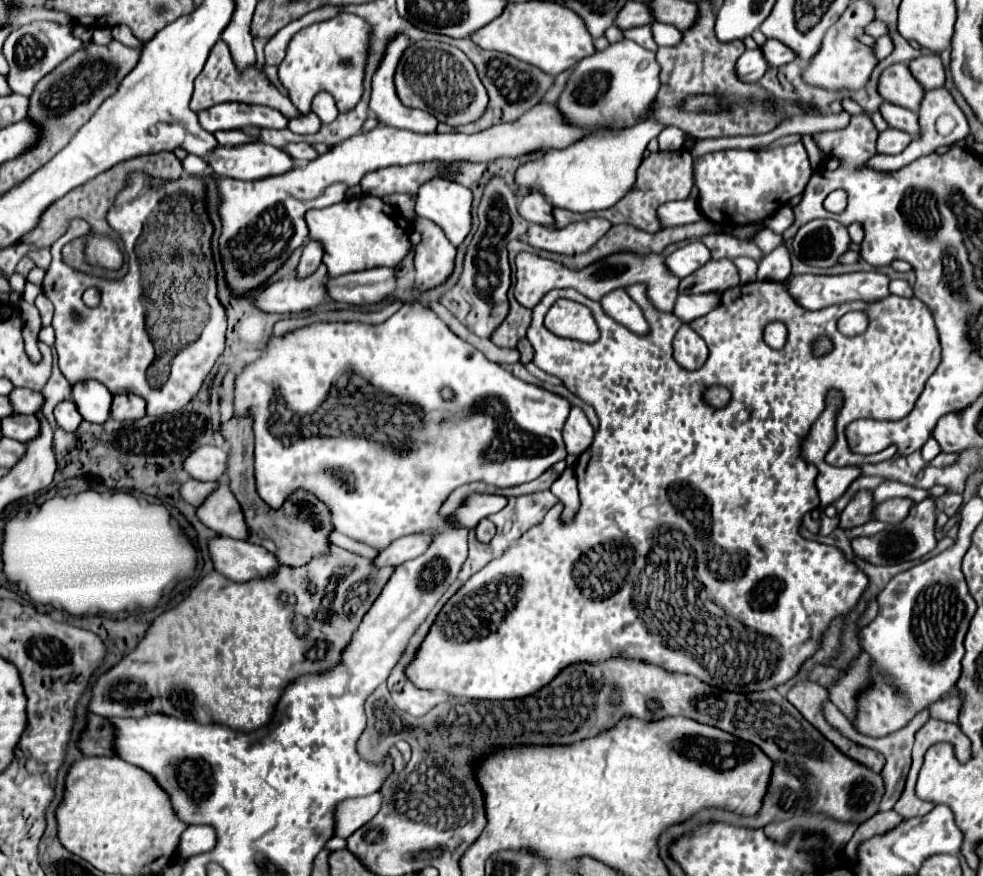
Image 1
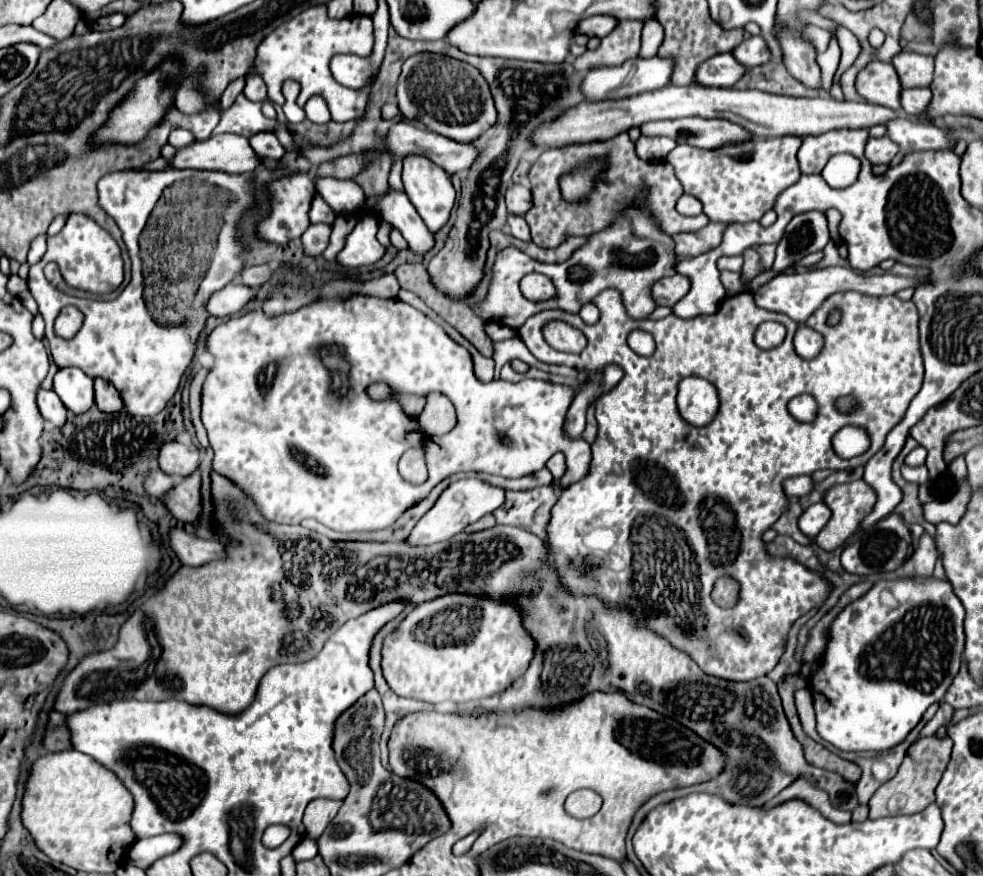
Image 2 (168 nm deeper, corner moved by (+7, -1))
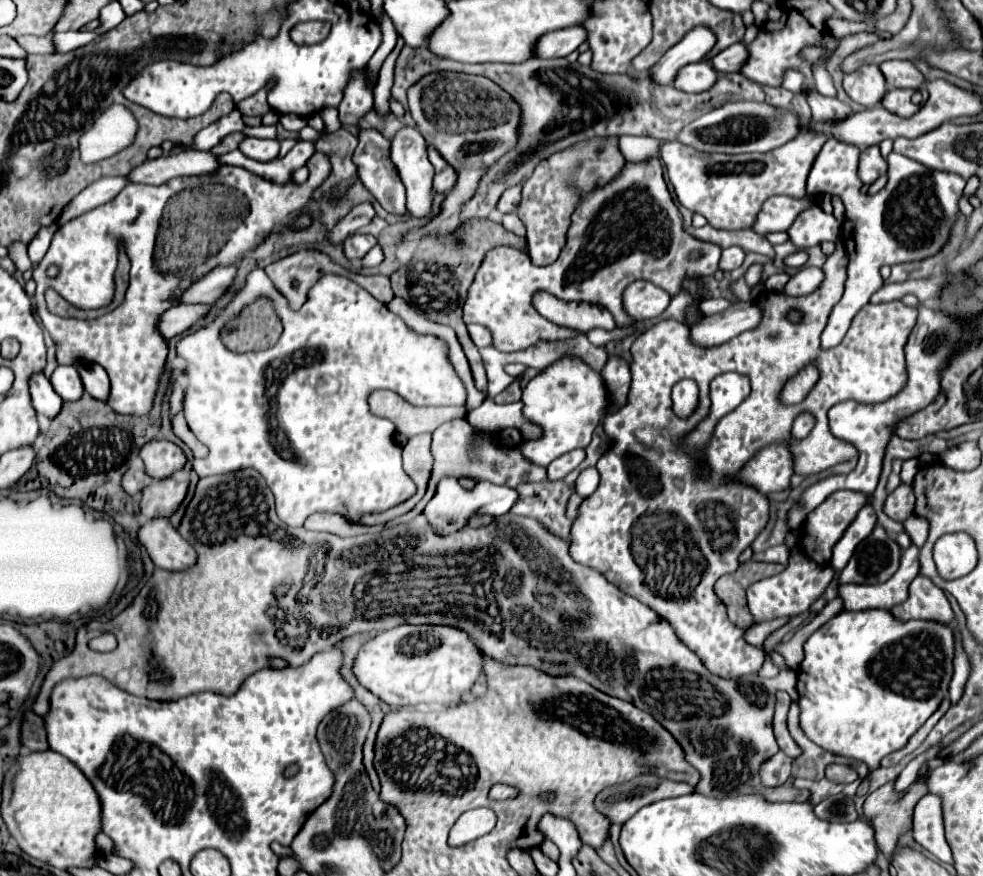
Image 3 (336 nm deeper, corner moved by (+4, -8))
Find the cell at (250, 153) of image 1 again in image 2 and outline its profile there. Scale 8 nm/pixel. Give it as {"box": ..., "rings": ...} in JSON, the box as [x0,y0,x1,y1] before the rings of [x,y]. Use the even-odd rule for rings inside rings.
{"box":[171,134,261,174],"rings":[[[221,134],[221,136],[211,136],[209,140],[203,142],[193,142],[189,148],[177,150],[171,166],[245,174],[245,172],[255,172],[257,166],[261,166],[261,158],[251,148],[245,136]]]}

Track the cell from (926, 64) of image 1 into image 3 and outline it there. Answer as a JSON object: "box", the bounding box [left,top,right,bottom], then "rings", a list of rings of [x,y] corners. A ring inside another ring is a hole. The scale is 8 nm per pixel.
{"box":[880,61,924,89],"rings":[[[884,61],[880,65],[880,71],[882,71],[888,87],[920,89],[920,85],[924,83],[922,73],[916,69],[916,65],[912,61]]]}

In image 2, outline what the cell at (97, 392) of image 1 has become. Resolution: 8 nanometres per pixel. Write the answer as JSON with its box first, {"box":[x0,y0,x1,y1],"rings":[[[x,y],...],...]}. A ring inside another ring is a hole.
{"box":[53,368,95,414],"rings":[[[65,368],[55,374],[53,390],[73,414],[85,414],[95,404],[93,380],[77,368]]]}

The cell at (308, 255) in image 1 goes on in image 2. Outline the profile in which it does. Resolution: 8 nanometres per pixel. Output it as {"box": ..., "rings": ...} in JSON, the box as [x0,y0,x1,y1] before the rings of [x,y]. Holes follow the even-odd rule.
{"box":[301,224,331,258],"rings":[[[311,224],[311,228],[301,236],[303,252],[313,258],[321,256],[321,252],[329,244],[329,234],[331,234],[331,228],[327,224]]]}

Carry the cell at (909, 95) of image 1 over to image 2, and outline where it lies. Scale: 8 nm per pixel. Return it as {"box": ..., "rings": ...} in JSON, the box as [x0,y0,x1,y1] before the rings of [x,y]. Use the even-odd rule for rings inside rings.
{"box":[857,60,903,112],"rings":[[[873,60],[857,74],[857,92],[873,104],[903,112],[901,108],[901,80],[893,64]]]}

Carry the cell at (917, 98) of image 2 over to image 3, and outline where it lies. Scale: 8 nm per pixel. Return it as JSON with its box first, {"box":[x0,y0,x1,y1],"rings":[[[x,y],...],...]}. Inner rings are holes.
{"box":[880,89,920,117],"rings":[[[888,89],[880,105],[898,117],[912,117],[920,109],[920,105],[912,101],[914,93],[914,89]]]}

